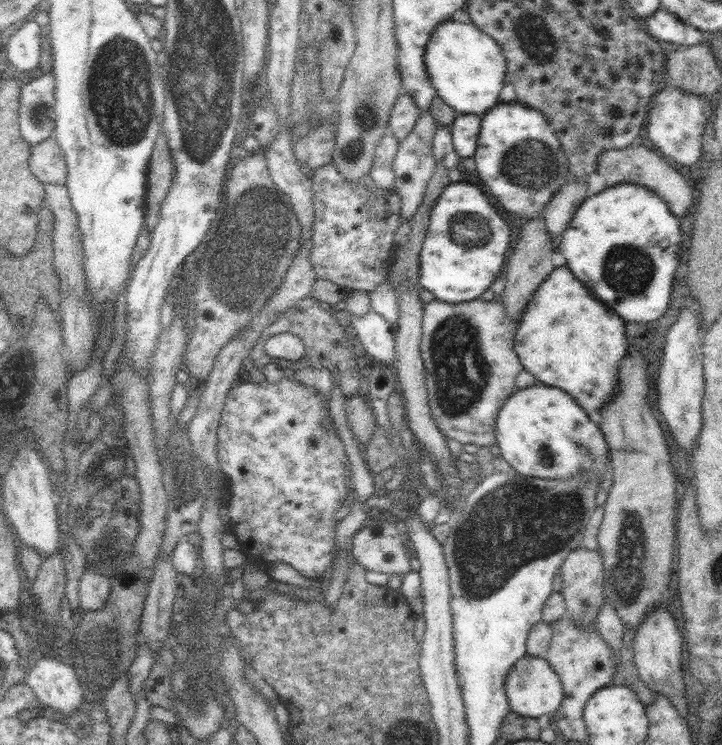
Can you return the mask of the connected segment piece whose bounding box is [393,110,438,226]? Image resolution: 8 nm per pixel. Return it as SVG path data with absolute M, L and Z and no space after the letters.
M429 110L420 112L414 129L412 129L412 132L406 136L406 139L399 144L397 154L393 162L395 188L398 195L400 195L400 199L402 199L401 218L404 222L410 220L410 226L416 209L423 200L428 184L432 178L431 176L434 174L437 166L433 156L432 145L436 130L438 130L438 124L434 121L432 112L429 112Z

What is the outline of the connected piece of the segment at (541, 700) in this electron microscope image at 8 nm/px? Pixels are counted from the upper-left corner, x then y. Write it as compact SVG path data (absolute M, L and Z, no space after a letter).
M524 655L507 674L504 690L511 710L520 716L538 718L542 714L553 715L564 700L563 686L556 671L544 657Z

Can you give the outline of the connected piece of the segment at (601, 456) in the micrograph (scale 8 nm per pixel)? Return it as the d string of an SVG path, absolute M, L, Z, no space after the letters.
M540 382L538 388L530 386L522 392L518 390L506 400L506 404L497 414L495 429L499 455L505 458L518 474L524 476L566 480L577 475L578 470L586 468L592 472L589 477L596 479L600 484L602 474L606 470L609 447L600 425L590 420L588 415L565 390L558 387Z

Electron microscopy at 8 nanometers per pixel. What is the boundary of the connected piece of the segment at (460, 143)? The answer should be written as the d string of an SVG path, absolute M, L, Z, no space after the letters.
M457 114L450 128L454 149L461 159L475 157L481 118L472 114Z

